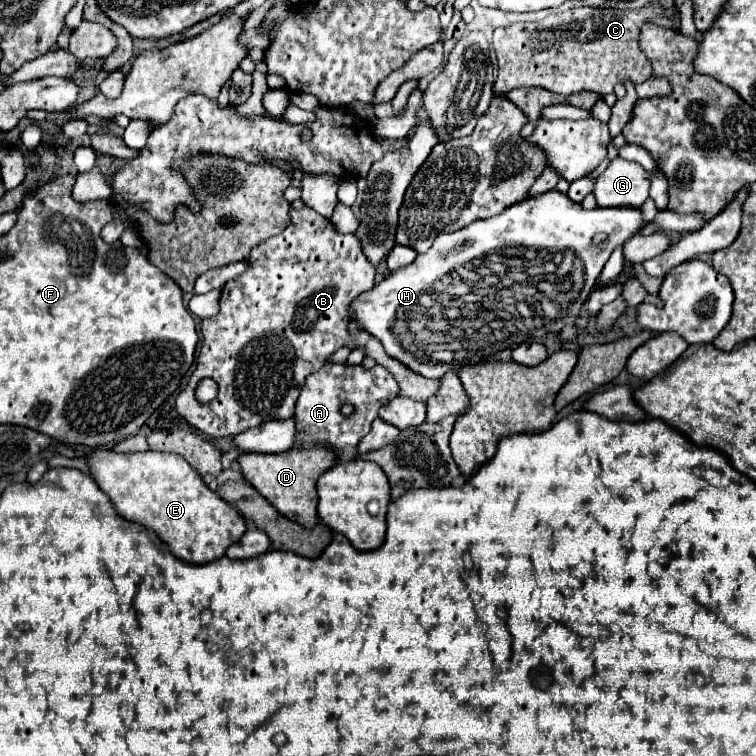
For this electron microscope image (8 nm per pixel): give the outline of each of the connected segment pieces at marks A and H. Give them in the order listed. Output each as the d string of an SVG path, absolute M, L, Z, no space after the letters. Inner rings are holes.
M325 362L319 372L309 374L307 382L297 398L295 406L295 446L305 442L309 444L327 444L337 450L355 448L363 436L369 434L371 422L377 418L377 412L399 396L399 384L393 374L383 366L363 368L361 364L333 364ZM345 404L353 406L353 414L343 416L341 408Z
M549 190L547 194L525 198L493 218L475 220L463 230L439 234L433 246L425 254L419 254L415 262L391 272L391 276L373 286L371 292L357 296L351 304L353 320L357 320L365 332L381 340L389 356L425 378L441 378L447 370L459 372L465 364L479 364L495 352L515 348L533 338L545 338L549 332L559 332L563 326L575 324L579 320L581 306L593 290L611 252L641 232L643 224L641 210L625 206L597 206L585 210L567 194ZM547 296L555 298L553 302L559 304L561 312L545 312ZM437 352L451 352L453 360L447 364L441 364L439 360L437 366Z

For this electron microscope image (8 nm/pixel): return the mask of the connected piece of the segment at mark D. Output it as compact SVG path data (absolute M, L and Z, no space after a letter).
M325 446L291 448L281 454L241 454L241 472L285 518L307 528L317 526L317 480L323 472L337 464L337 454Z

